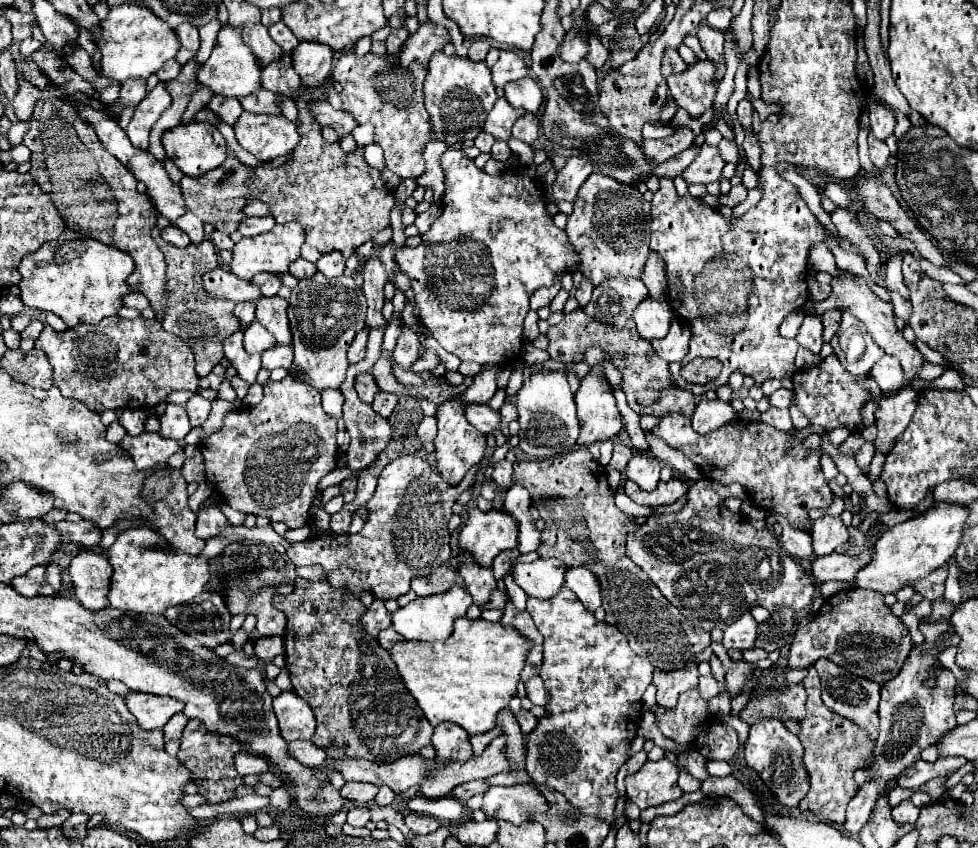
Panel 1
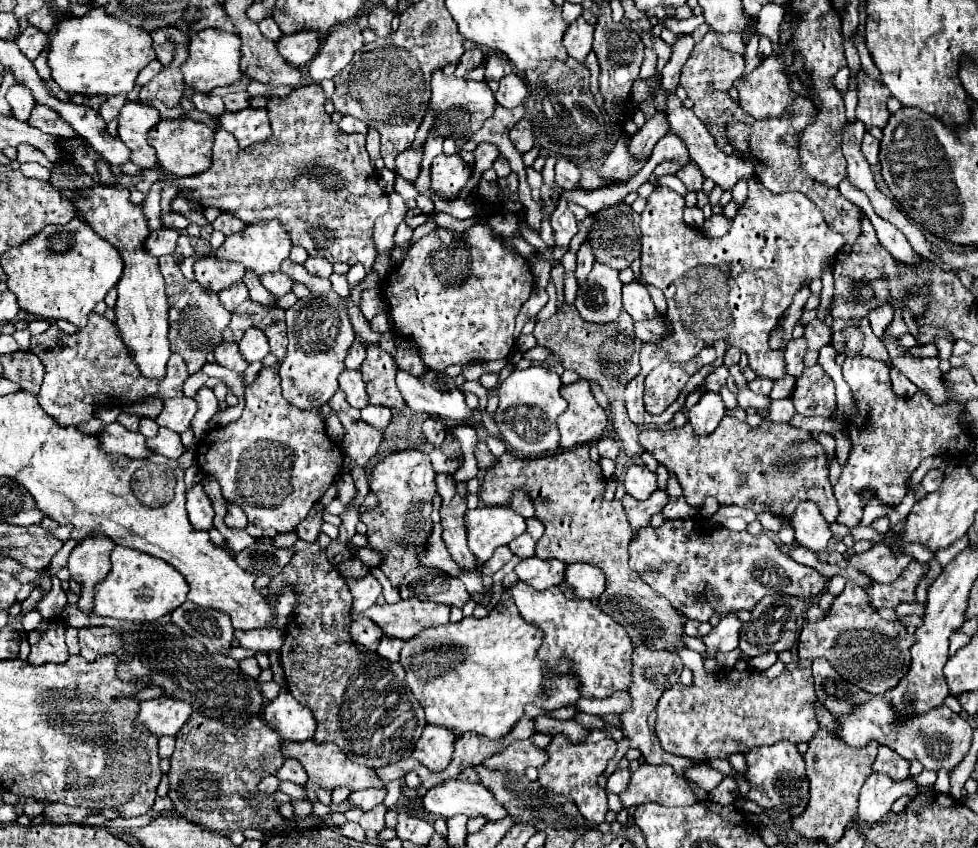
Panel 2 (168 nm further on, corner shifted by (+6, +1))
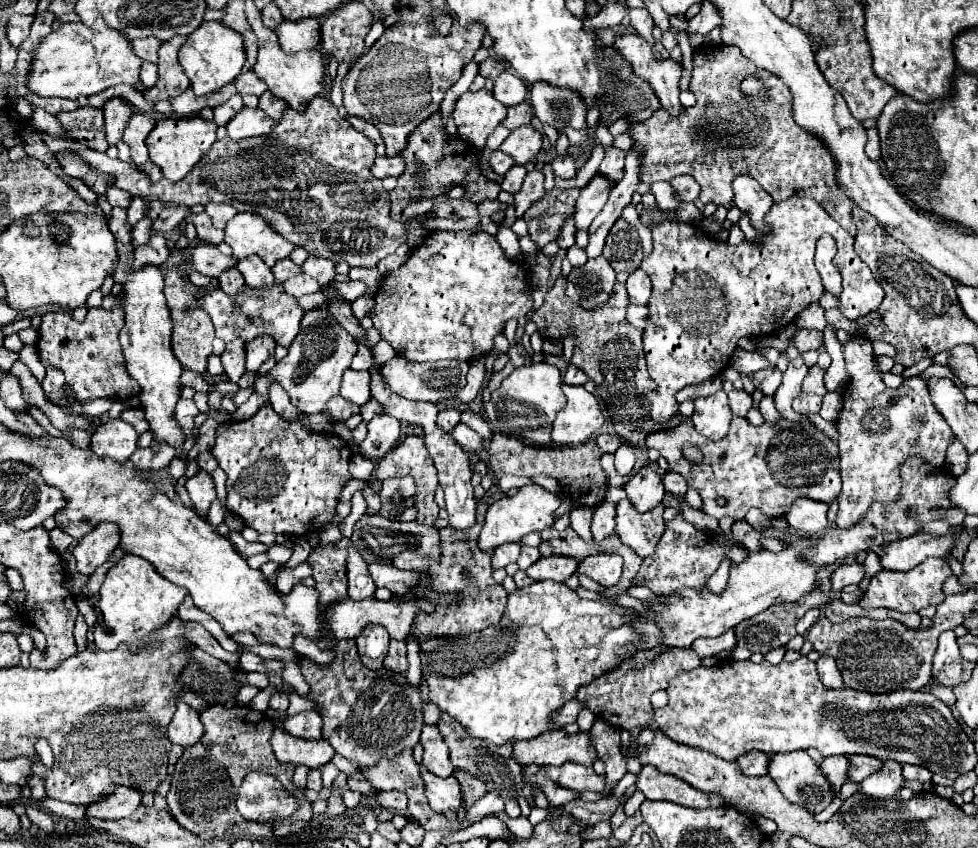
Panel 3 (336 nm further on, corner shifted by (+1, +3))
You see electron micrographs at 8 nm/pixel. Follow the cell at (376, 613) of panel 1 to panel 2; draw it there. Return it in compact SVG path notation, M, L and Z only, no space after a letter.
M369 619L351 623L351 639L361 653L377 651L377 643L381 641L381 637L383 637L383 631Z

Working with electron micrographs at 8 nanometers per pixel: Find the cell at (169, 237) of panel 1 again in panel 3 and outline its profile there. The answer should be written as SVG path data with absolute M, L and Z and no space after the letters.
M154 233L150 237L148 243L136 247L136 255L134 255L134 269L138 267L144 267L144 265L164 265L168 255L170 255L170 249L166 245L166 237L162 233Z

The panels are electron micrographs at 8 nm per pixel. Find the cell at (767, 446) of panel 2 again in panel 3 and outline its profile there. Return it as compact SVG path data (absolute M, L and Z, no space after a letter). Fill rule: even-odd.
M732 417L728 435L720 441L710 441L696 433L692 419L686 419L678 427L648 433L646 447L658 449L668 461L668 469L680 473L688 485L700 493L702 511L714 519L744 519L750 507L762 509L768 517L782 517L798 497L830 505L840 493L838 445L812 425L764 423L754 427L746 417ZM686 443L702 451L700 463L690 463L682 455ZM720 495L726 497L726 505L722 507L716 503Z

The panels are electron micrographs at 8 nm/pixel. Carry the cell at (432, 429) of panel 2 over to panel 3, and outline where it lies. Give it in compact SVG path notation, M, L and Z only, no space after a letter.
M444 409L438 413L438 427L442 427L446 433L450 433L458 423L460 423L460 411Z

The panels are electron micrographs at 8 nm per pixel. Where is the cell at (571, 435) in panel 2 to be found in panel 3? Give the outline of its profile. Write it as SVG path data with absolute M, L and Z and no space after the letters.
M562 385L562 391L568 403L552 423L552 439L558 445L582 445L604 425L602 407L584 387Z

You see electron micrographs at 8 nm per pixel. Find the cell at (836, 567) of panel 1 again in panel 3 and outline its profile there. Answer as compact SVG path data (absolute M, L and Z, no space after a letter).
M926 533L894 541L880 553L880 563L888 571L910 571L928 557L946 557L954 547L954 537L932 537Z

